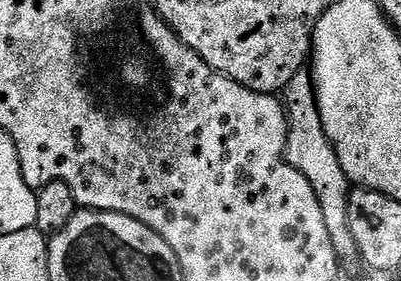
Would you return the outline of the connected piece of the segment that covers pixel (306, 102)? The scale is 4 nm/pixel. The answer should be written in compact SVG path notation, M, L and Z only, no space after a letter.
M302 69L285 87L283 92L285 116L289 119L289 132L285 146L284 162L289 163L315 189L315 198L319 201L319 209L323 209L323 222L327 225L327 233L331 233L331 245L337 251L338 260L358 258L355 237L351 237L351 225L347 225L347 201L351 184L347 173L339 165L339 159L329 138L323 133L323 123L319 117L317 98L313 92L313 76Z

